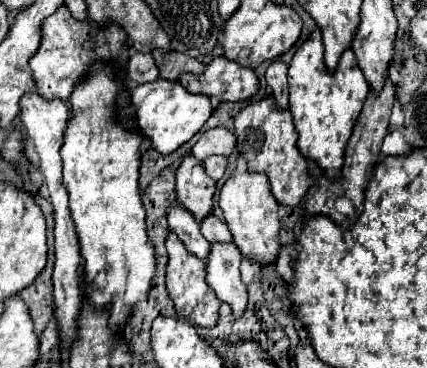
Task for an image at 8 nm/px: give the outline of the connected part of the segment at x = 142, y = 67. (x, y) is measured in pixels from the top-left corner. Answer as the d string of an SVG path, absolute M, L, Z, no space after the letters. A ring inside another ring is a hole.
M134 52L128 60L126 66L126 74L134 84L142 84L142 82L152 82L158 78L158 66L152 58L152 54L144 54L144 52Z

